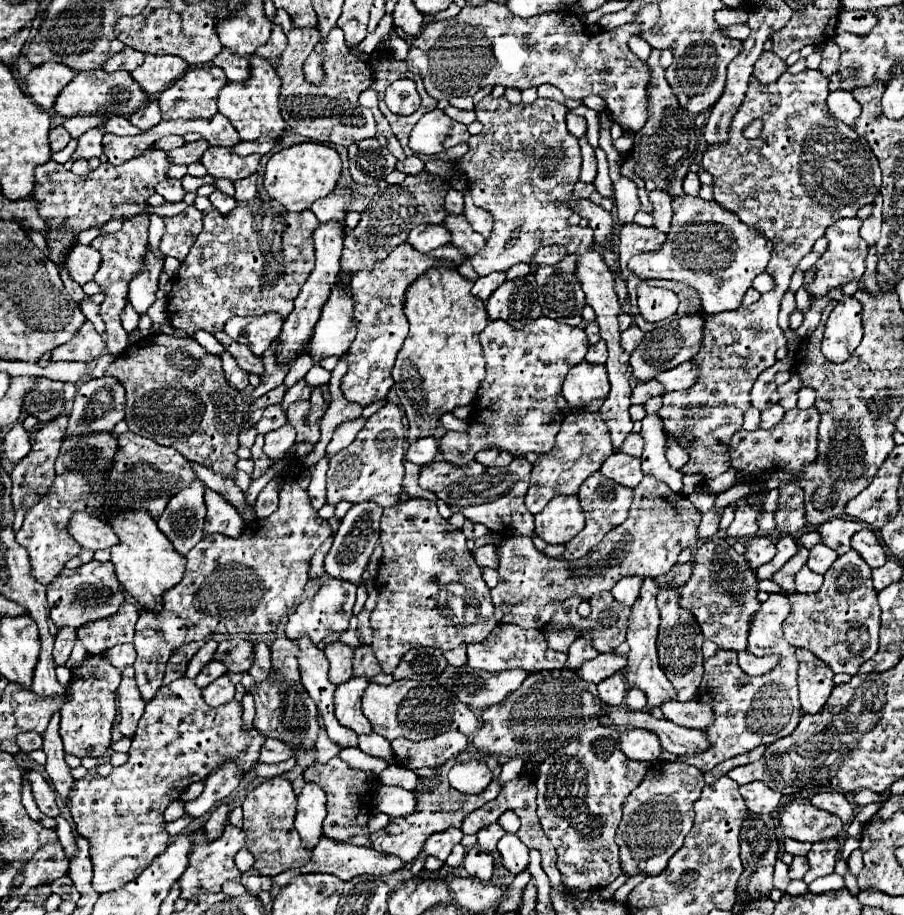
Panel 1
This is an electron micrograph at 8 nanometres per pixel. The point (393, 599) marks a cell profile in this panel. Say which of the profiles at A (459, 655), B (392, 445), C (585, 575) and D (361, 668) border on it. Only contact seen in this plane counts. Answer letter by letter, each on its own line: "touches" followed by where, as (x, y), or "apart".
A: touches (455, 646)
B: touches (392, 506)
C: touches (493, 606)
D: touches (376, 657)

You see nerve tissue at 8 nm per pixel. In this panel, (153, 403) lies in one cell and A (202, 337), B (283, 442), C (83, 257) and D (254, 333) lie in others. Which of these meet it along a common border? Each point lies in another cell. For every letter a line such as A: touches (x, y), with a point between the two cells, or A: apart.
A: touches (205, 348)
B: apart
C: apart
D: apart

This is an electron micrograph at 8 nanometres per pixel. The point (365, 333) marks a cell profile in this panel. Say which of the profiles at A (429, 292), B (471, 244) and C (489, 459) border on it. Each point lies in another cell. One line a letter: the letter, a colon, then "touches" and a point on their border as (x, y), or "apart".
A: touches (420, 275)
B: touches (461, 251)
C: apart

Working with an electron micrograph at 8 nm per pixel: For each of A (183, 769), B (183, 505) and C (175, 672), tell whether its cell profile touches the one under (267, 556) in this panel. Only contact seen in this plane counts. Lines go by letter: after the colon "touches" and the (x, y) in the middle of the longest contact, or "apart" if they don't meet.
A: touches (155, 694)
B: touches (194, 545)
C: touches (174, 651)

